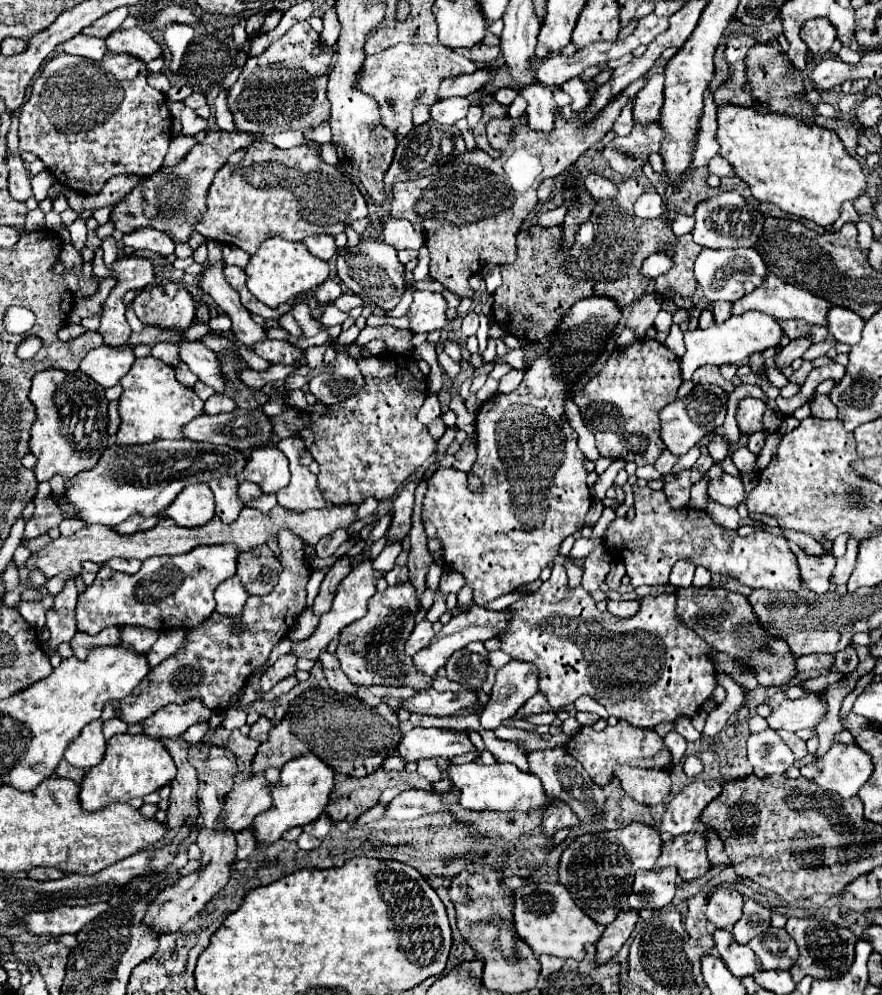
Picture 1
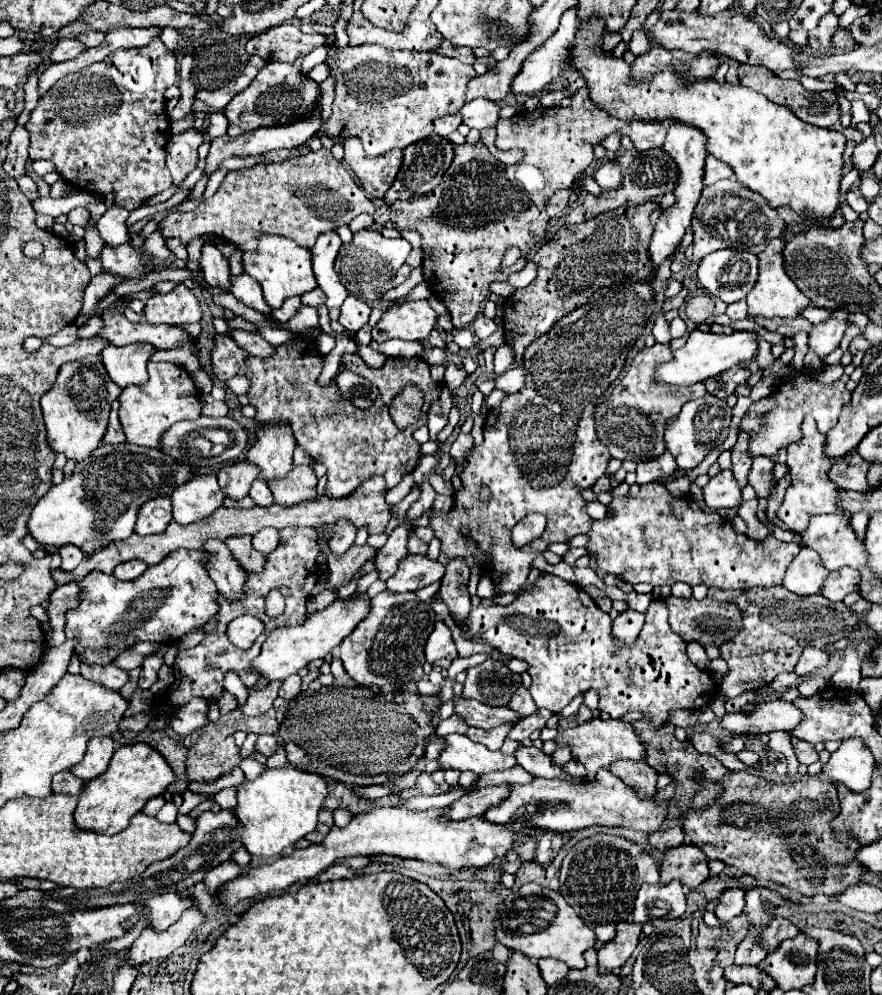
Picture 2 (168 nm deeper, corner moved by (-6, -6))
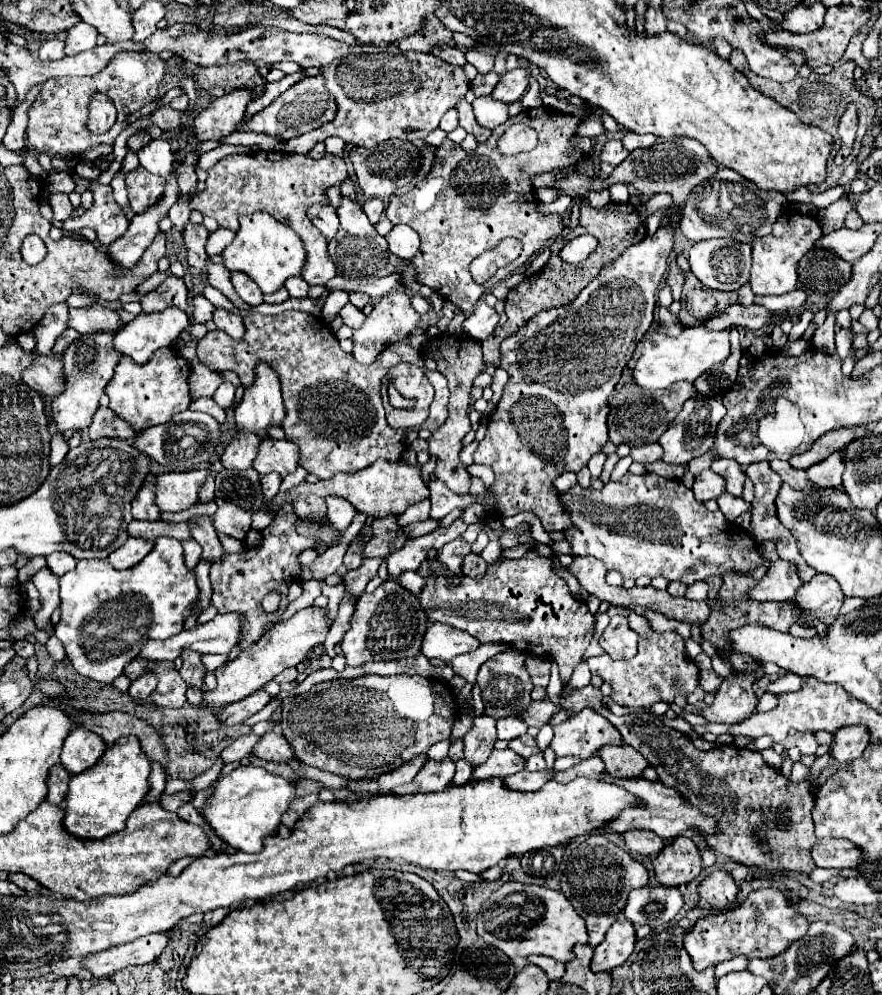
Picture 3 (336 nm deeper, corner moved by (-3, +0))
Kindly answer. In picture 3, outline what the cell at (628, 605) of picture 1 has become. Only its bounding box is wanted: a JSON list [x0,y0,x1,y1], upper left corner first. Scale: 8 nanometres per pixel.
[600,615,638,659]

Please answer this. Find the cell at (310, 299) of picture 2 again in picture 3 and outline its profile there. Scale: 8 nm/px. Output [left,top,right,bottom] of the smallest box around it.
[284,275,308,297]

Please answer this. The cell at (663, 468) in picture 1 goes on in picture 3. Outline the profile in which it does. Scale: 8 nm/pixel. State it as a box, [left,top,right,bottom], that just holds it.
[630,443,662,465]

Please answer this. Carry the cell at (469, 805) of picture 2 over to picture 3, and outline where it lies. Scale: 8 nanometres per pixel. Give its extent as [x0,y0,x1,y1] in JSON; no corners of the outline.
[504,771,552,791]

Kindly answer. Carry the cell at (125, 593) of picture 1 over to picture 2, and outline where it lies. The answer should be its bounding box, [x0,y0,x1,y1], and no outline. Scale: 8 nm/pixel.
[65,549,219,665]

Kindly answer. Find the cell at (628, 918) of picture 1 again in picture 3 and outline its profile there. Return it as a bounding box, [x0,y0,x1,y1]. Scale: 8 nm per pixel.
[590,919,636,973]

